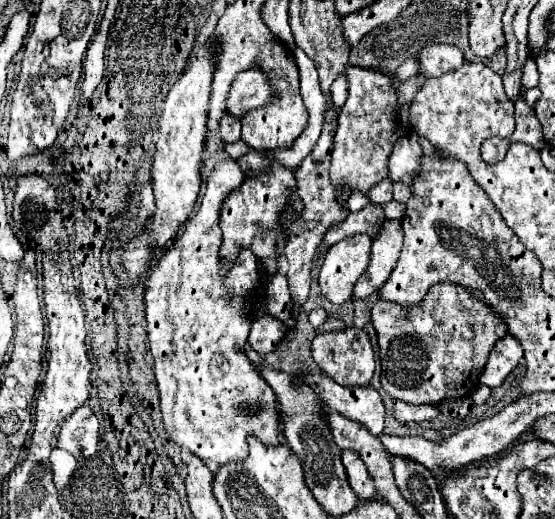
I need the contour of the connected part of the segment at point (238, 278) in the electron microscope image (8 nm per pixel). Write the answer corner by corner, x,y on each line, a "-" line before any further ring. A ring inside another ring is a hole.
296,48
294,60
300,70
300,96
310,114
308,126
302,132
302,136
294,142
292,148
266,150
266,152
252,150
240,160
234,160
234,158
220,160
214,166
212,174
208,176
206,194
202,198
200,210
196,212
196,216
192,220
188,220
188,224
184,226
184,232
176,238
174,246
166,252
166,256
162,256
158,260
158,264
152,268
152,272
146,278
148,282
144,284
146,286
144,304
146,304
146,322
148,322
148,342
150,342
150,354
154,358
154,374
156,374
156,386
160,390
160,406
162,406
166,430
176,444
188,448
192,454
206,460
208,464
214,462
214,464
222,466
222,464
228,464
230,460
244,460
244,456
248,456
248,444
246,444
248,434
254,434
264,444
280,444
280,438
278,438
280,420
276,414
276,395
268,382
252,366
252,362
244,356
244,340
248,338
248,330
250,330
252,322
248,318
244,318
242,310
244,310
244,298
260,290
258,262
250,250
240,252
238,260
234,262
232,270
226,276
226,278
230,278
230,290
228,290
222,276
218,274
218,270
220,270
218,218
220,218
220,208
222,208
224,198
242,184
244,174
256,176
260,172
266,172
270,168
272,160
280,162
286,168
296,168
302,162
302,158
306,158
312,152
314,144
320,138
322,124
326,120
326,112
330,108
334,108
334,104
324,98
314,62
304,54
304,50

